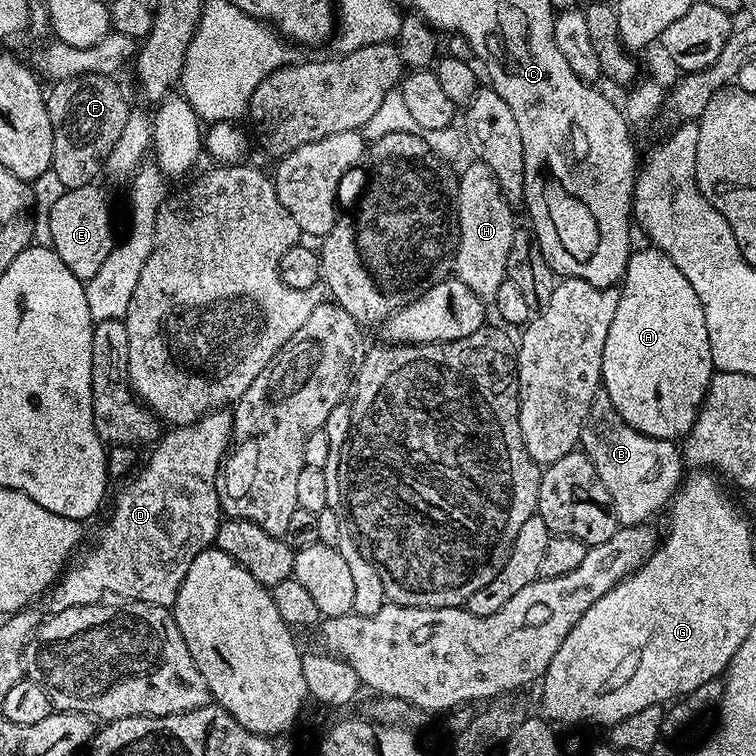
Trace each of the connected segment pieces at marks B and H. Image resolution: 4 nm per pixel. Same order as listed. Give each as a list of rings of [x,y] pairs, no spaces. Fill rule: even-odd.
[[[597,394],[590,406],[590,414],[582,426],[579,447],[590,458],[590,462],[594,462],[598,478],[602,478],[606,491],[612,495],[616,519],[624,526],[635,526],[651,521],[651,516],[660,507],[663,509],[676,495],[676,489],[680,487],[686,475],[686,464],[682,459],[681,449],[673,441],[650,438],[634,430],[620,417],[618,410],[614,410],[610,398],[603,394]]]
[[[471,162],[458,176],[456,190],[456,223],[458,239],[454,249],[456,260],[455,279],[462,281],[481,298],[495,297],[498,286],[502,286],[506,270],[506,254],[510,254],[510,242],[518,224],[512,221],[513,205],[502,194],[490,166]]]

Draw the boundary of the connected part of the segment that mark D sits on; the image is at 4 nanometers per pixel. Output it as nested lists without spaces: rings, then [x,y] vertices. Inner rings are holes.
[[[217,410],[208,412],[193,424],[181,424],[168,430],[153,450],[148,465],[139,469],[140,477],[117,498],[96,545],[76,565],[73,563],[47,593],[46,601],[52,612],[61,612],[70,606],[98,604],[105,598],[119,598],[124,602],[137,600],[163,608],[175,604],[178,590],[190,570],[190,562],[213,547],[220,529],[222,509],[216,486],[222,461],[232,442],[232,418],[231,411]]]

